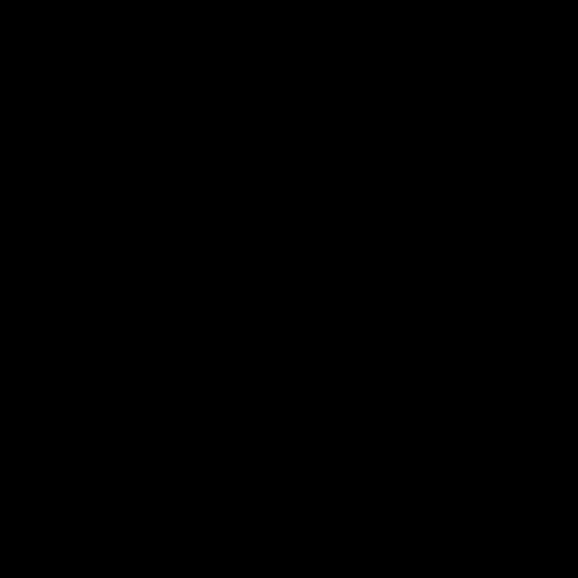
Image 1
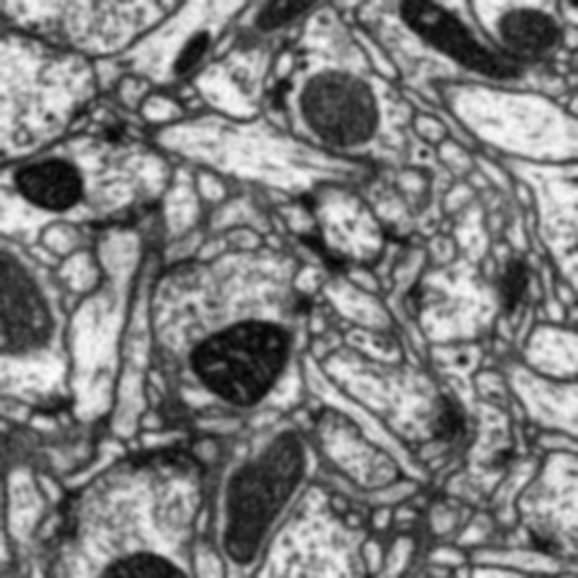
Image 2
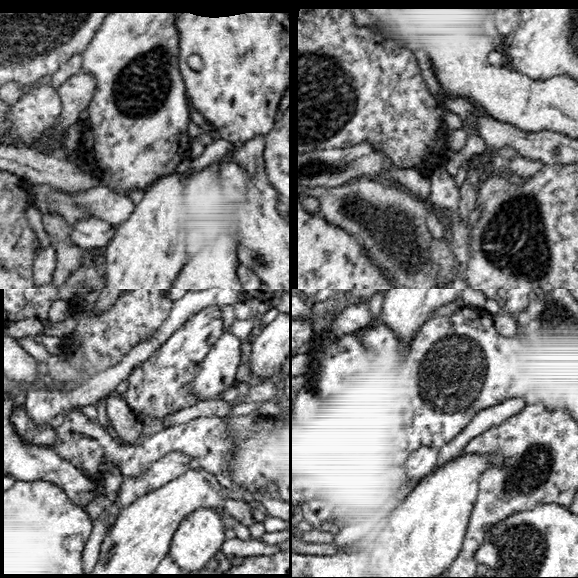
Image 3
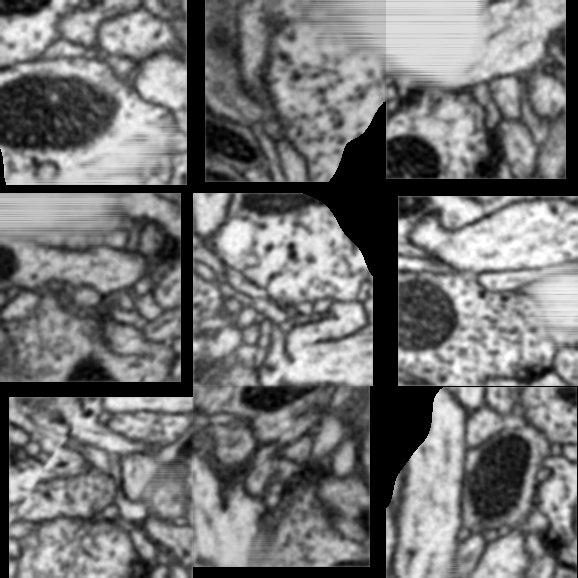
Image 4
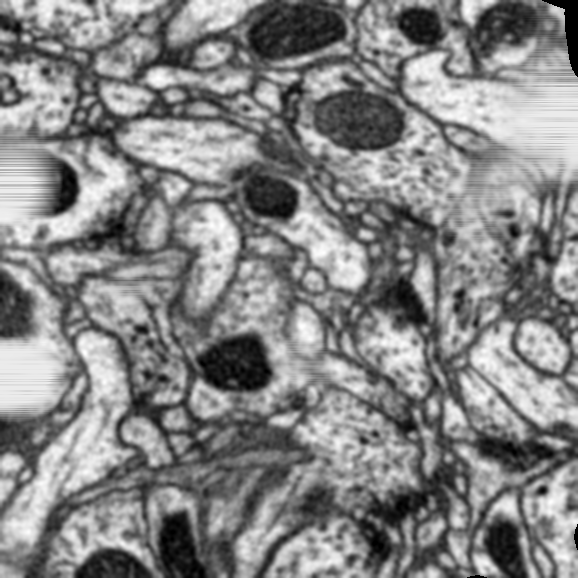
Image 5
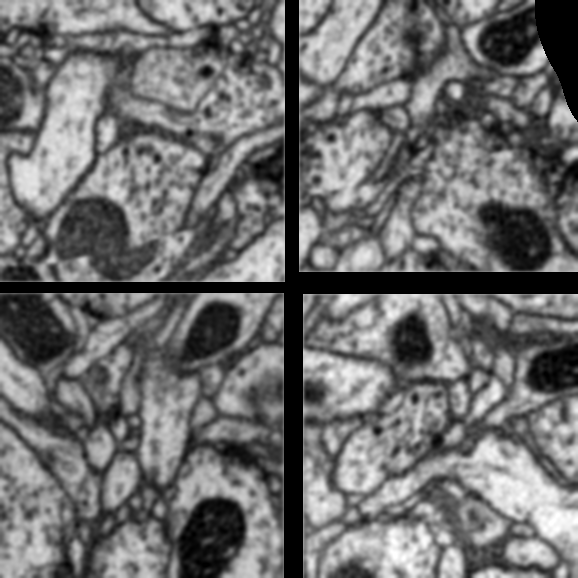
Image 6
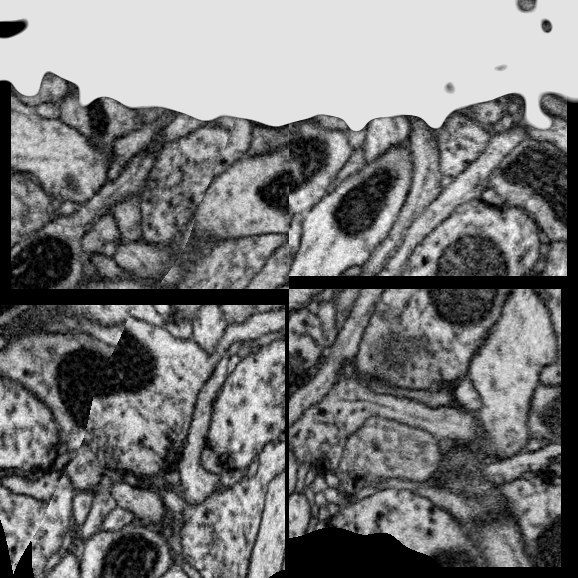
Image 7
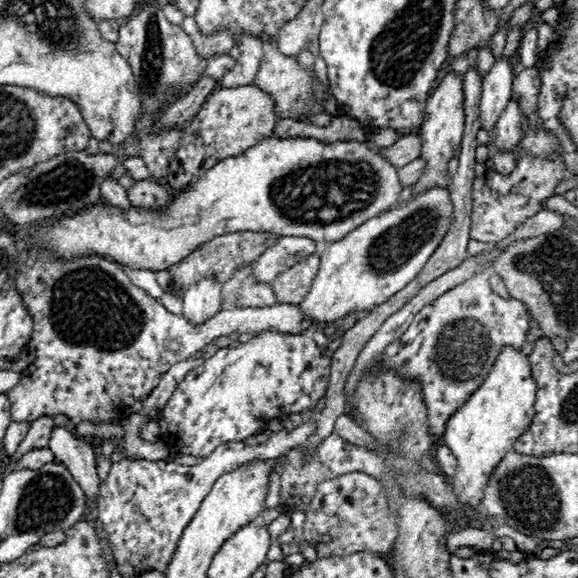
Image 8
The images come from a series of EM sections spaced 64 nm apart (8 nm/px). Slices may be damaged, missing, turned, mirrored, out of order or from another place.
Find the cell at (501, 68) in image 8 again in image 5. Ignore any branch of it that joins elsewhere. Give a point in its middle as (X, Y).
(127, 100)

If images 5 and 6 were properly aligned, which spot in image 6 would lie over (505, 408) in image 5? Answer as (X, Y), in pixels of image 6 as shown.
(373, 36)

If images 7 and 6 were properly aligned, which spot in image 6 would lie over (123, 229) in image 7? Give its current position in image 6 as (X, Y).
(466, 396)

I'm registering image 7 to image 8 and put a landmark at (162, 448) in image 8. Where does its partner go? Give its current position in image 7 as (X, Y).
(218, 474)

